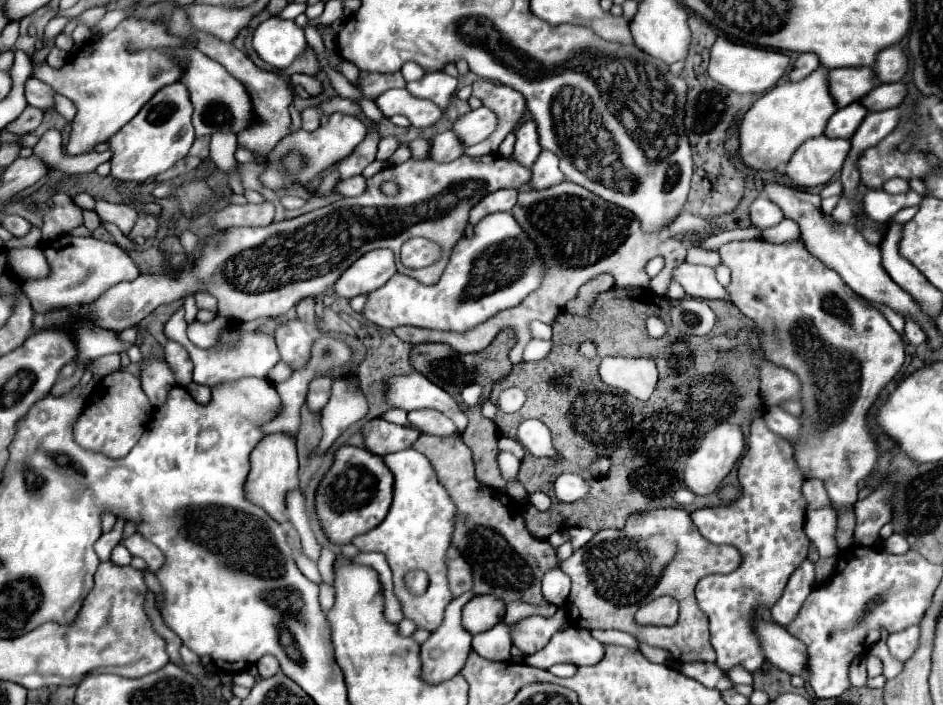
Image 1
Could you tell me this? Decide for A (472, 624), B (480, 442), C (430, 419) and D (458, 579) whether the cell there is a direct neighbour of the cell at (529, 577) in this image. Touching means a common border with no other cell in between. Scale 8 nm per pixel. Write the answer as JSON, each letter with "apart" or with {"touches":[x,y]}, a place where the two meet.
{"A":{"touches":[499,600]},"B":{"touches":[481,481]},"C":{"touches":[439,435]},"D":{"touches":[468,563]}}

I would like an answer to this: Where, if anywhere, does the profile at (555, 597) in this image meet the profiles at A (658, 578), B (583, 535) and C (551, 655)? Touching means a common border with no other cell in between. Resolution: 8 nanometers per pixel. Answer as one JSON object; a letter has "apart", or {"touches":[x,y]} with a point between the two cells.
{"A":{"touches":[570,581]},"B":"apart","C":"apart"}

